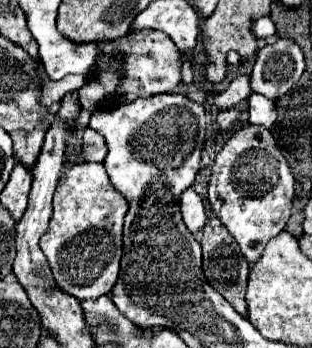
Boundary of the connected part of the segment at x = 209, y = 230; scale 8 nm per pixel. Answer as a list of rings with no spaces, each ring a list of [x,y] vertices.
[[[209,219],[203,227],[203,237],[201,237],[201,247],[203,247],[203,273],[209,281],[209,285],[221,293],[239,315],[247,315],[247,303],[245,303],[245,291],[247,291],[247,277],[249,277],[249,265],[239,253],[239,247],[235,245],[233,237],[227,233],[227,227],[217,219]]]

